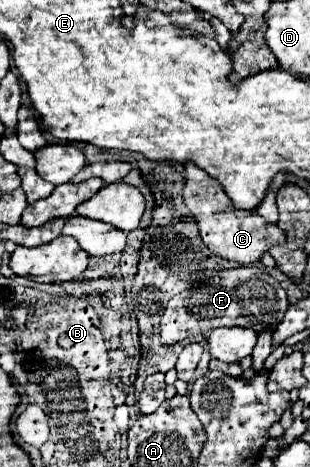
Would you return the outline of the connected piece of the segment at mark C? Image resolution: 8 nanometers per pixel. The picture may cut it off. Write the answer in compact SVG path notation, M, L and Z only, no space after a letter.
M191 163L191 165L185 165L185 173L187 173L185 189L183 189L185 205L189 207L191 217L199 225L199 235L201 235L203 243L209 247L209 251L213 255L247 267L255 261L261 261L261 257L273 245L285 243L285 233L277 225L267 223L263 217L259 217L255 213L243 213L241 209L235 209L233 201L227 197L223 187L215 179L207 177L207 173L203 173L203 169L199 169L197 165Z

